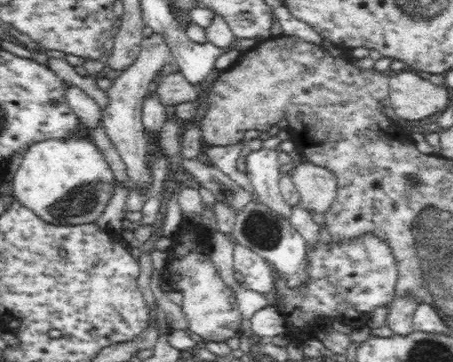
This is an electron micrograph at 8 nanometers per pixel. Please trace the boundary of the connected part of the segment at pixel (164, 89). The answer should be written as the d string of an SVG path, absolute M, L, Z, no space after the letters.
M181 71L173 74L165 74L161 84L157 87L157 96L161 100L161 104L171 109L184 102L199 101L200 96L203 94L201 84L191 86L186 81L185 76Z

